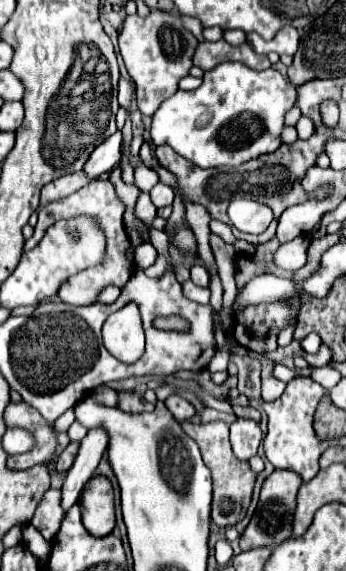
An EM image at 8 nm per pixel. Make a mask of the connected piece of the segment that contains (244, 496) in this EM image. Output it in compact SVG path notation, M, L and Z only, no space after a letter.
M186 421L186 423L182 423L182 429L186 431L188 437L192 437L198 443L202 459L212 473L214 499L212 499L210 519L218 527L236 525L238 521L244 519L246 507L248 507L250 497L252 497L256 475L252 473L252 469L246 461L240 461L234 457L230 441L228 441L228 423L224 423L224 421L212 421L212 423L190 423L190 421Z

